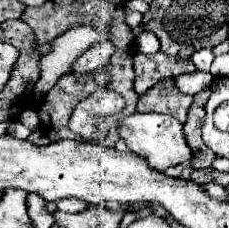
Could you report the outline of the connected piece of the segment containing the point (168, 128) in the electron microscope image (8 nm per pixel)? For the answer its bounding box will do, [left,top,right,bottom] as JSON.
[120,113,194,171]

